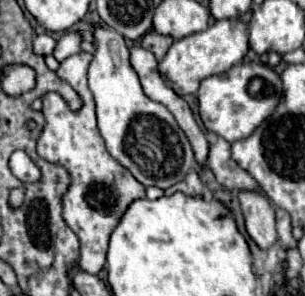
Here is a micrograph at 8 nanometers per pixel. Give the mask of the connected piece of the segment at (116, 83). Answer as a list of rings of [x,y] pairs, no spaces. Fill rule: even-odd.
[[[94,25],[94,59],[90,63],[88,71],[88,85],[96,101],[96,115],[98,115],[98,129],[106,141],[108,153],[122,163],[144,187],[156,185],[160,189],[166,189],[178,181],[184,179],[184,175],[194,167],[194,153],[190,147],[190,141],[178,127],[174,115],[156,101],[150,101],[142,93],[142,85],[138,81],[138,75],[134,73],[130,65],[130,49],[120,33],[116,33],[110,27]]]

